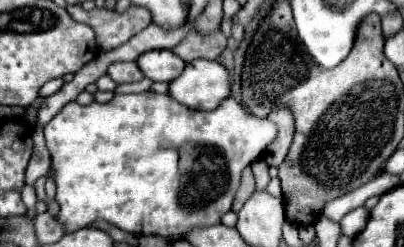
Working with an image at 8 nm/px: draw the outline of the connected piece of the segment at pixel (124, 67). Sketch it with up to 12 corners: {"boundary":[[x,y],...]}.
{"boundary":[[136,62],[110,64],[106,72],[116,84],[140,82]]}

